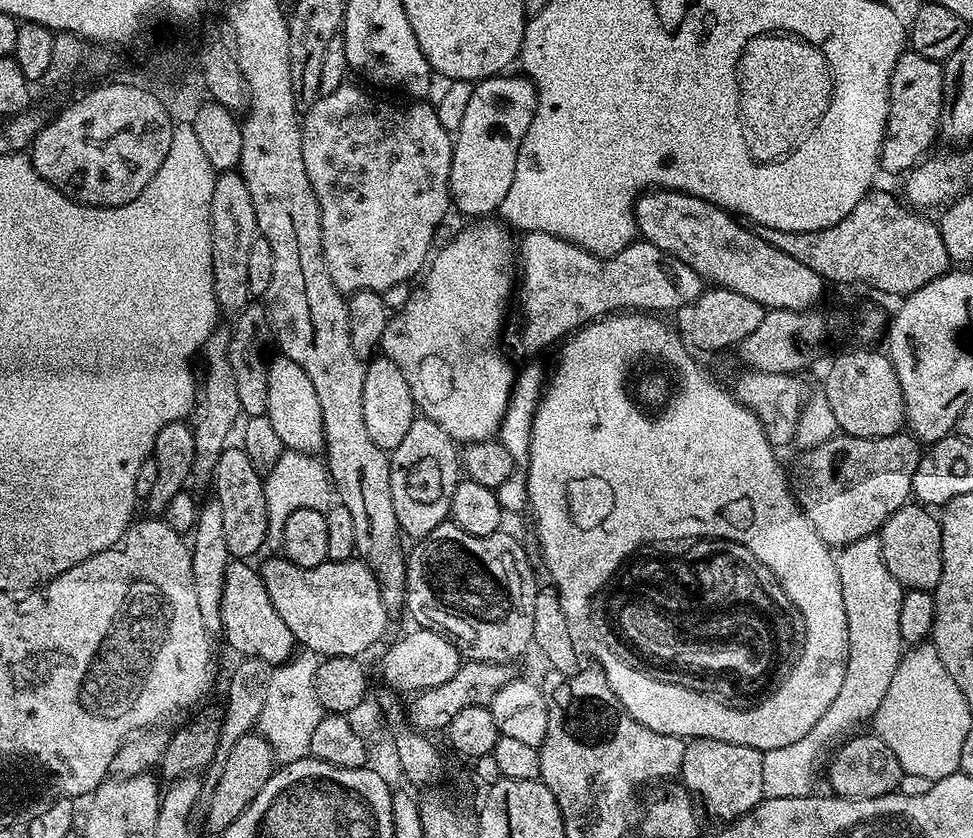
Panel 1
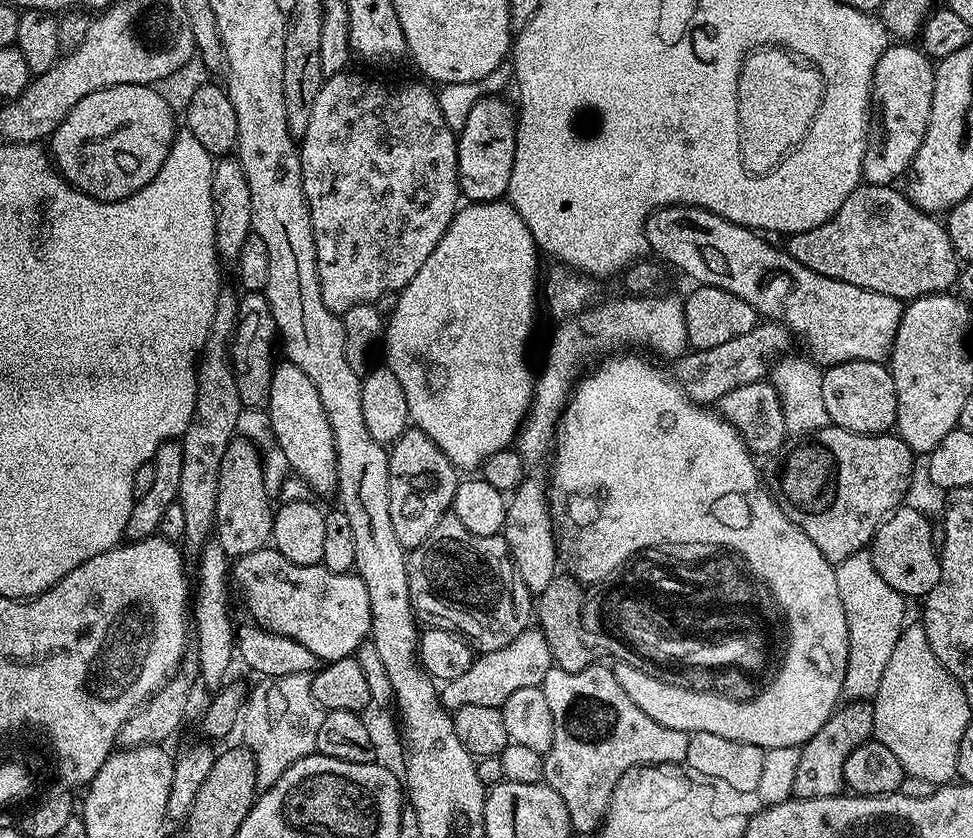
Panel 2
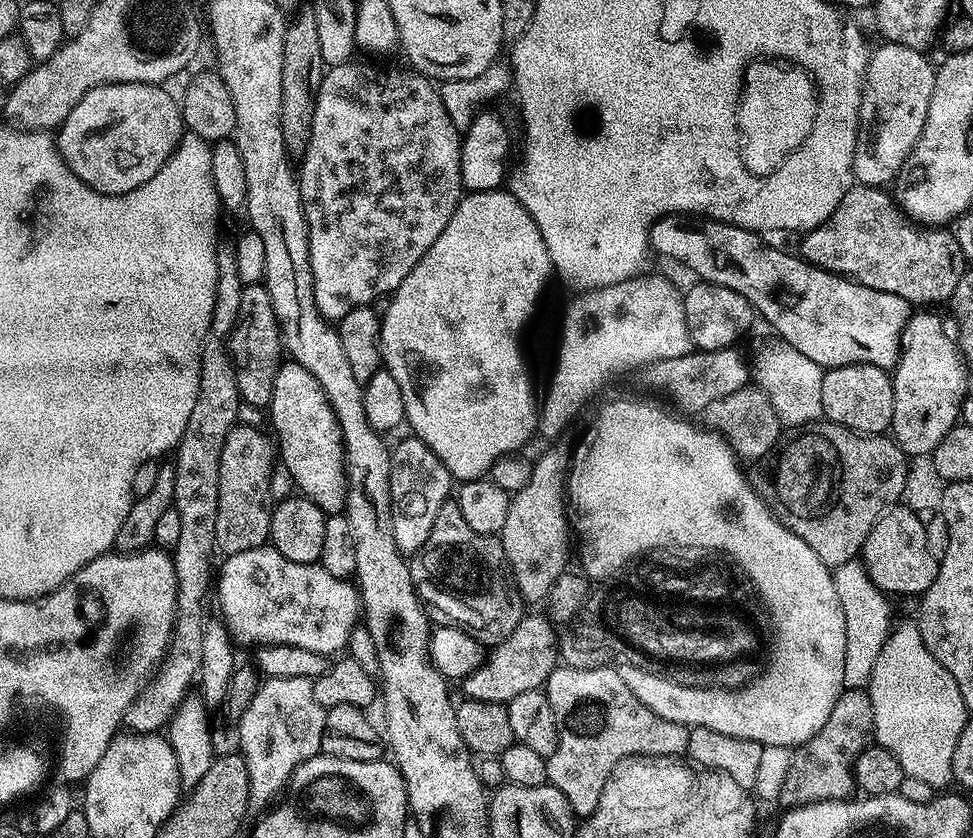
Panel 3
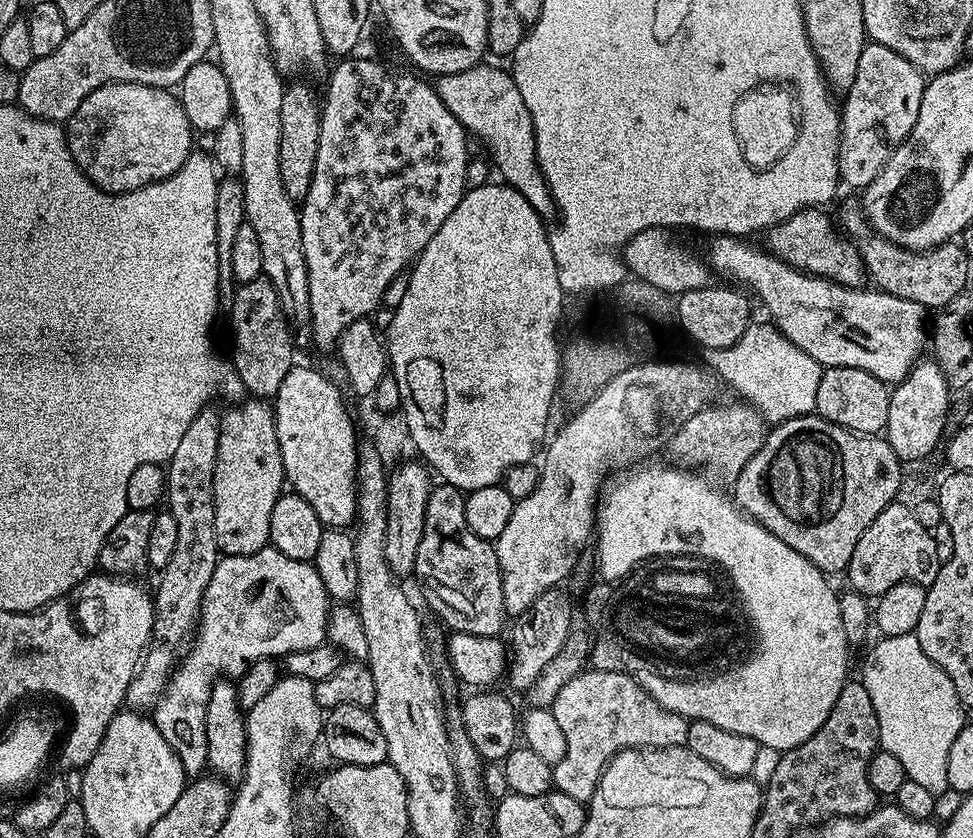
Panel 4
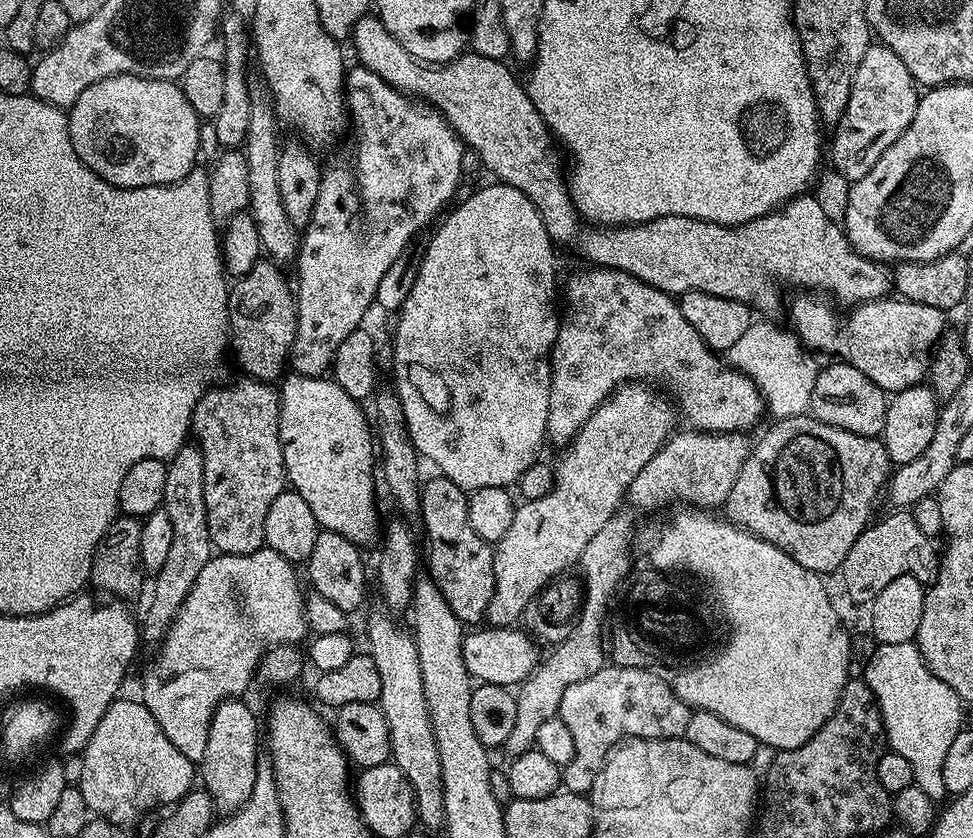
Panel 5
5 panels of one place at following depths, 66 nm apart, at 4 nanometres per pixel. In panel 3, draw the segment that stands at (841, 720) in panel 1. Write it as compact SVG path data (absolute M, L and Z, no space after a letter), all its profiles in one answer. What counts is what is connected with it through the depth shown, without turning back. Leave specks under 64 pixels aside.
M859 559L842 562L832 573L838 602L842 602L842 618L846 618L846 666L842 666L845 688L864 688L870 682L874 658L894 627L889 597L870 582Z

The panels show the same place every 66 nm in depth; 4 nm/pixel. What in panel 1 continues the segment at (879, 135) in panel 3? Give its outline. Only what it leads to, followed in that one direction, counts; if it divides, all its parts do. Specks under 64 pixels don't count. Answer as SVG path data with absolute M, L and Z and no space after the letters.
M908 50L898 58L888 87L888 125L884 131L884 145L880 148L880 168L883 171L907 173L933 151L932 143L940 132L940 124L942 128L942 117L946 112L944 76L946 80L945 69L937 61L922 58L917 52Z

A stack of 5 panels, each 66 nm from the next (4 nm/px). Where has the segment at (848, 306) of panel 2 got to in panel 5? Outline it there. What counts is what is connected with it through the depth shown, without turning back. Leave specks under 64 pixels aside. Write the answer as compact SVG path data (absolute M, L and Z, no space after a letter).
M816 294L797 296L790 328L804 348L816 354L833 352L833 357L862 370L885 394L912 388L929 375L934 349L945 335L944 310L903 298L885 298L853 307L852 317L844 321L836 317L835 310L824 301L827 299Z

